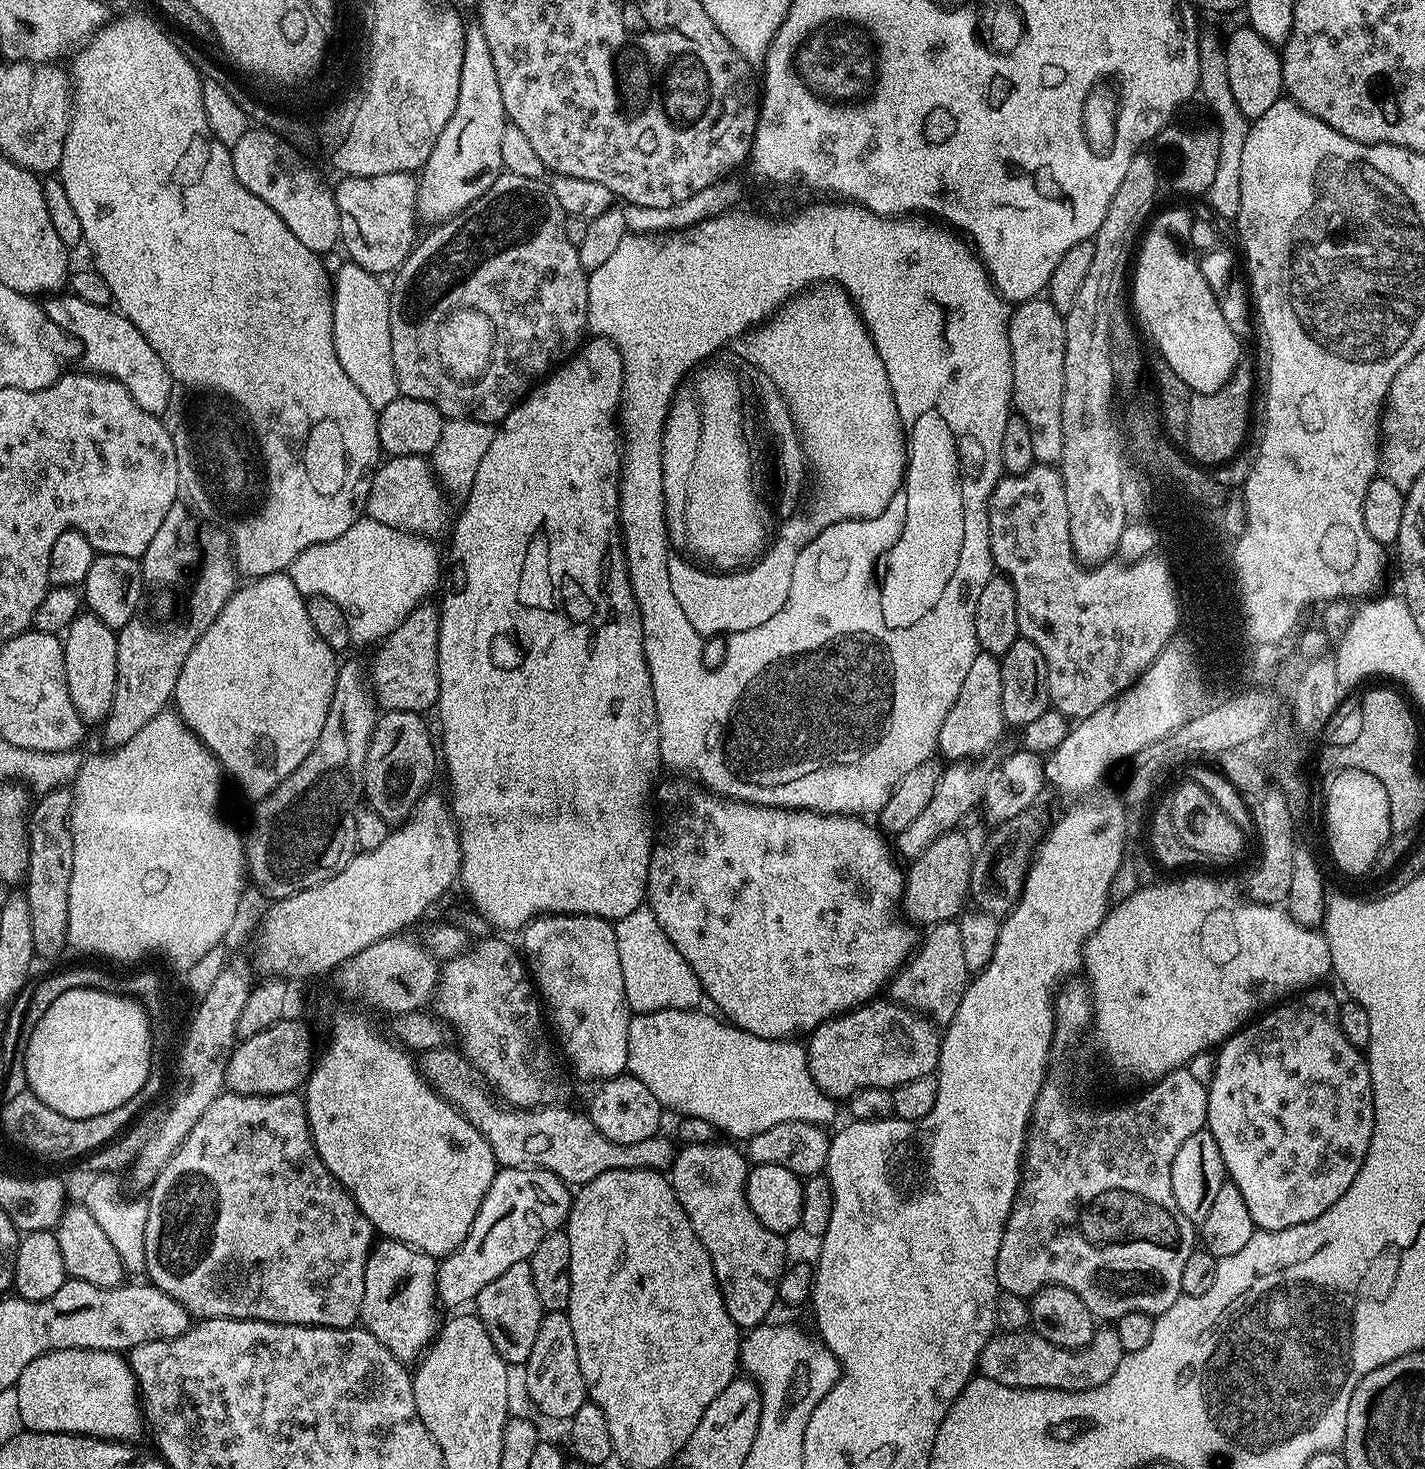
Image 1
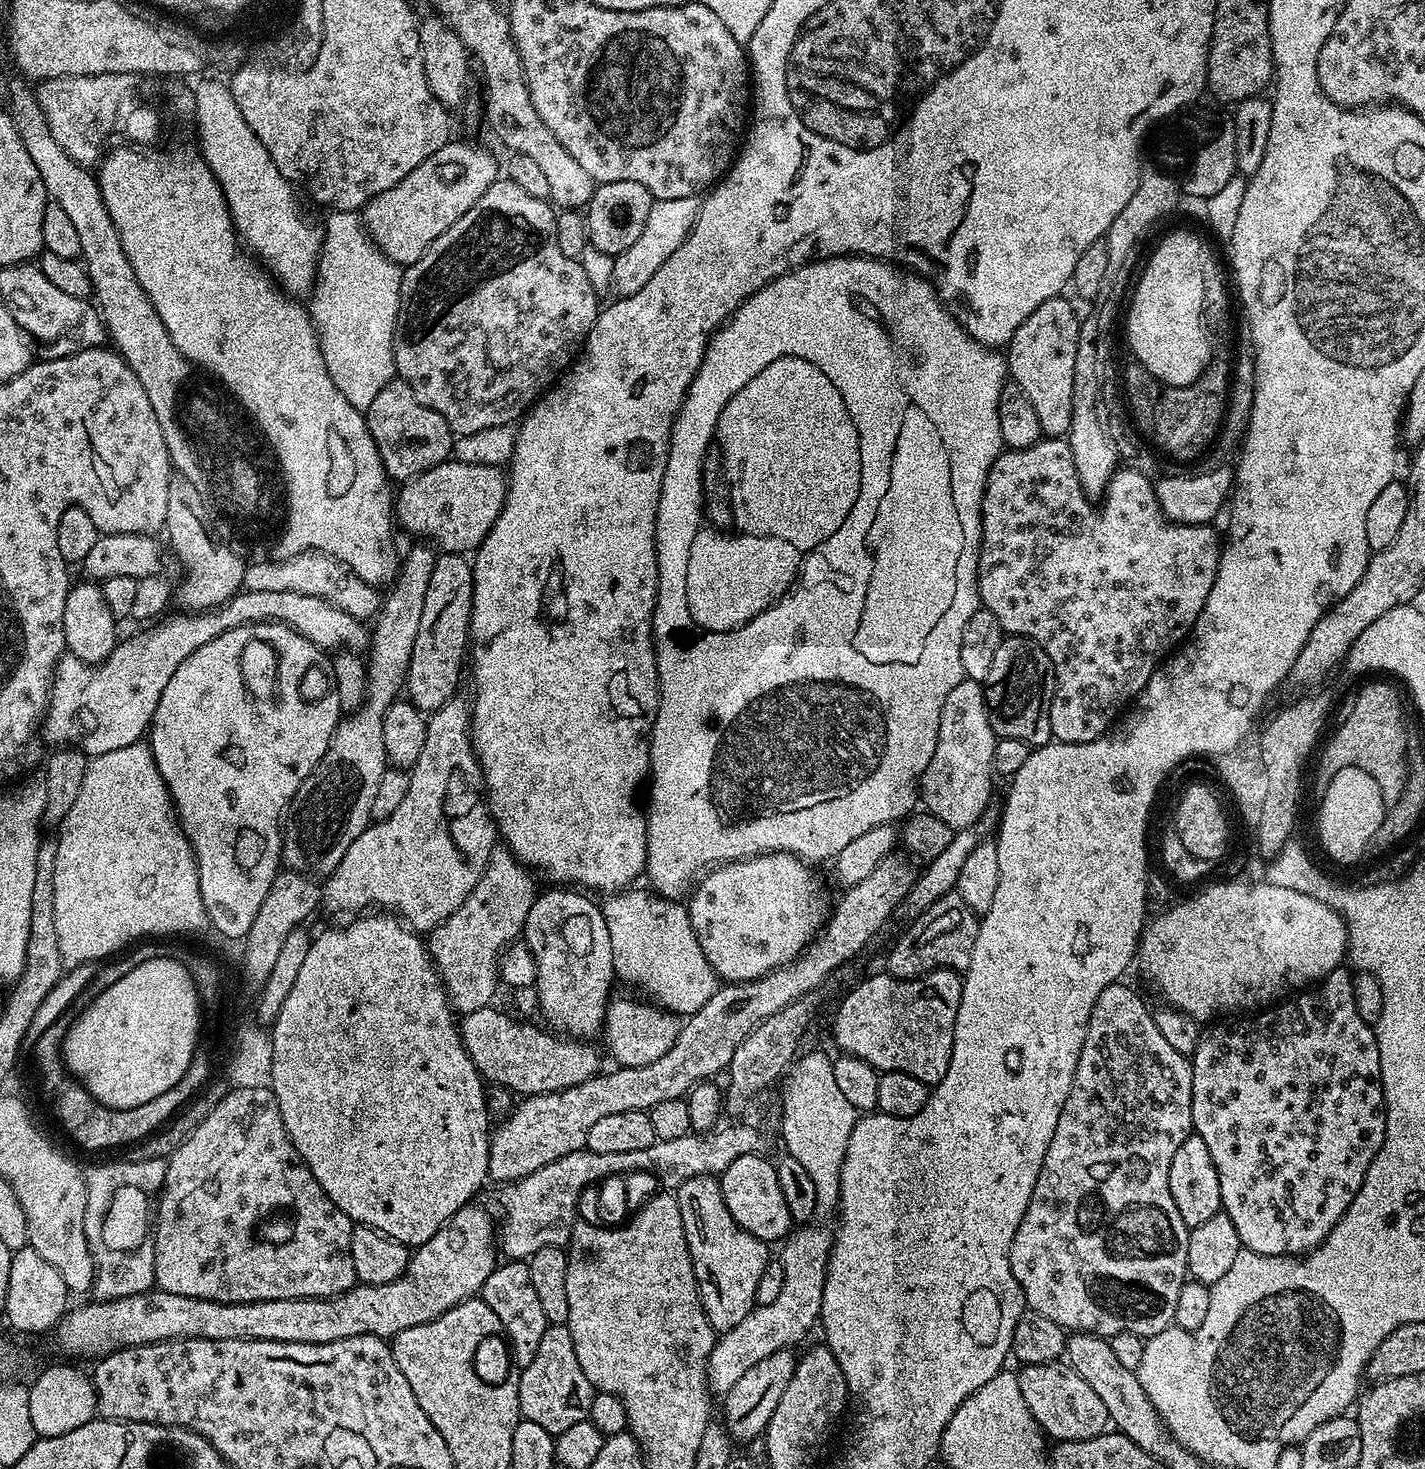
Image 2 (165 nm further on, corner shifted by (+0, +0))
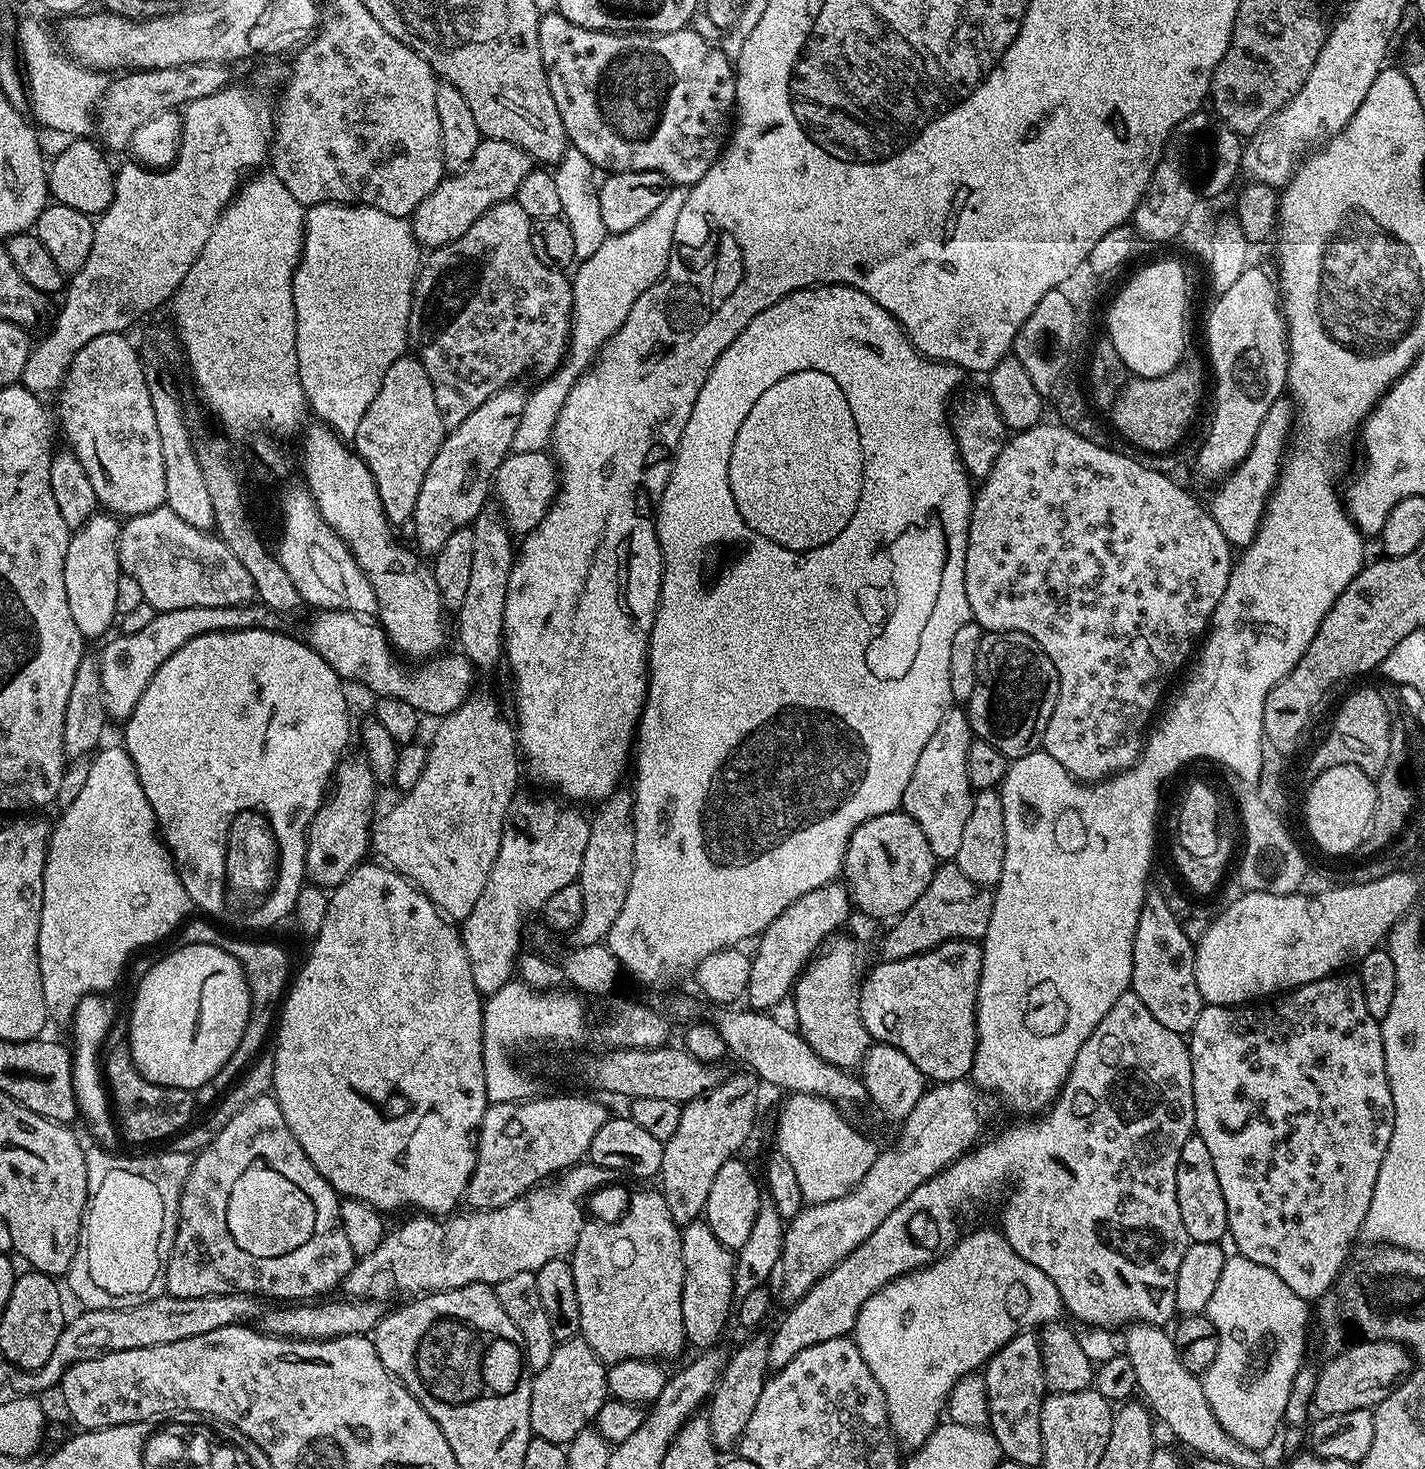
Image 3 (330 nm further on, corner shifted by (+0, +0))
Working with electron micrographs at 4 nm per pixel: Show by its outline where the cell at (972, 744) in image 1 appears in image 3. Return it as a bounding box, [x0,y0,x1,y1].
[903,706,974,861]

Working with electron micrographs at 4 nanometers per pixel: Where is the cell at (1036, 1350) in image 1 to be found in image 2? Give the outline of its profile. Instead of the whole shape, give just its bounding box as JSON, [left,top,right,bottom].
[1018,1363,1109,1441]

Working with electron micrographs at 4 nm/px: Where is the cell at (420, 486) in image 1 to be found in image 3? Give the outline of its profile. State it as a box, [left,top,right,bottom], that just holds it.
[494,451,558,538]

